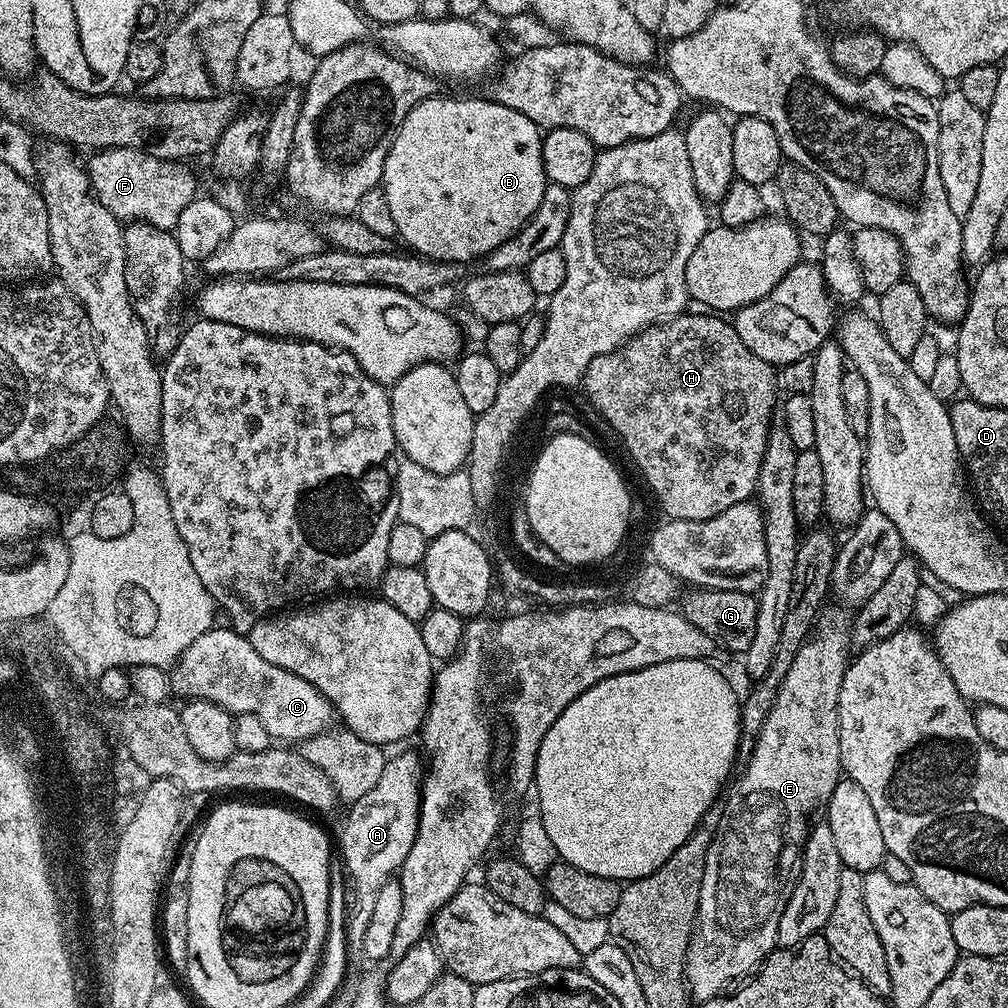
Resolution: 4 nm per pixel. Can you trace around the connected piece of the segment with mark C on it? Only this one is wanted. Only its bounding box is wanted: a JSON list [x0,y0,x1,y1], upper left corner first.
[171,626,333,742]

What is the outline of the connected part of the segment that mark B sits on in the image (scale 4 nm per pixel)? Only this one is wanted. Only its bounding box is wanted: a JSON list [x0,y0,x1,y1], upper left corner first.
[382,94,546,261]

